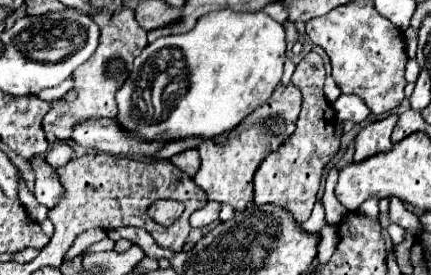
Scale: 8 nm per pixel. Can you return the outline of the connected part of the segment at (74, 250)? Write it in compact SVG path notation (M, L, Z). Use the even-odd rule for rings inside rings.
M92 228L92 230L80 234L80 236L74 240L74 244L70 246L70 250L66 252L66 258L74 258L74 256L82 254L86 248L90 248L90 246L96 244L96 242L100 242L102 238L106 238L106 232L100 230L100 228Z

